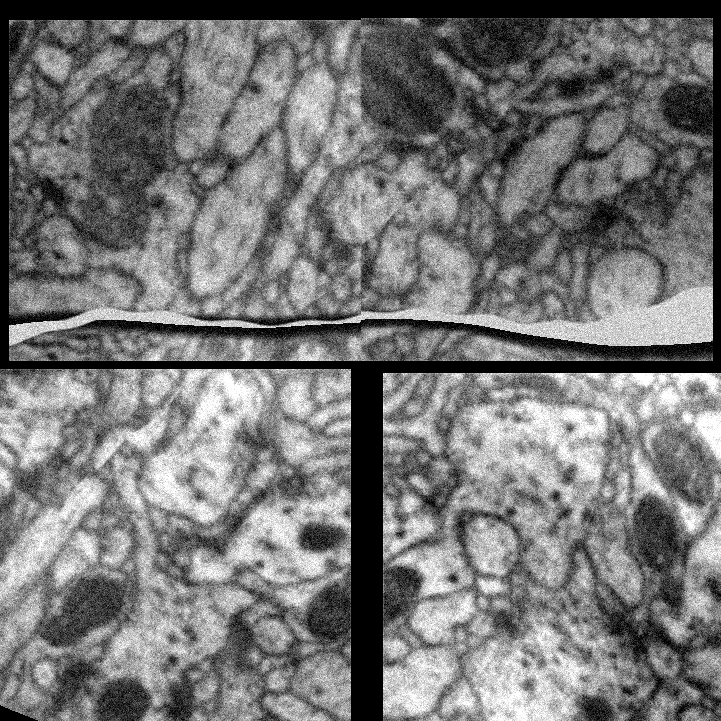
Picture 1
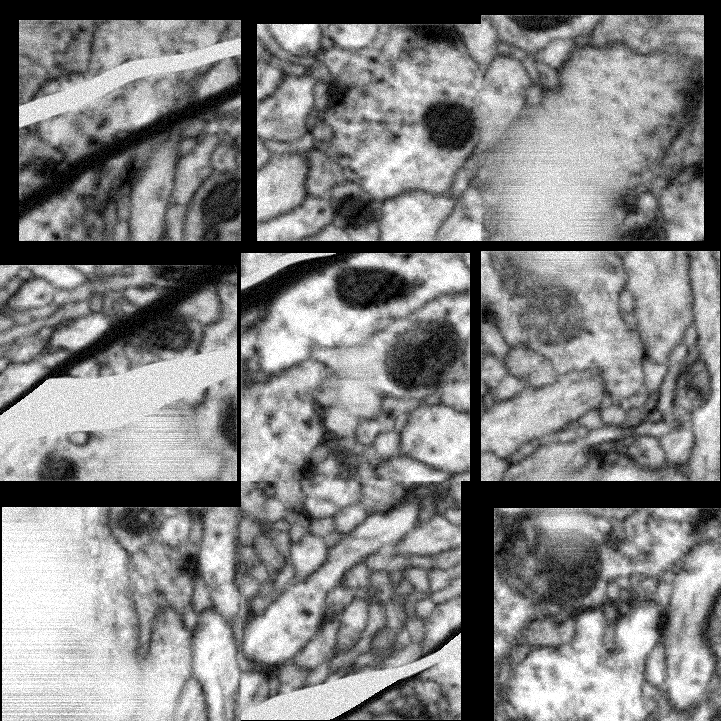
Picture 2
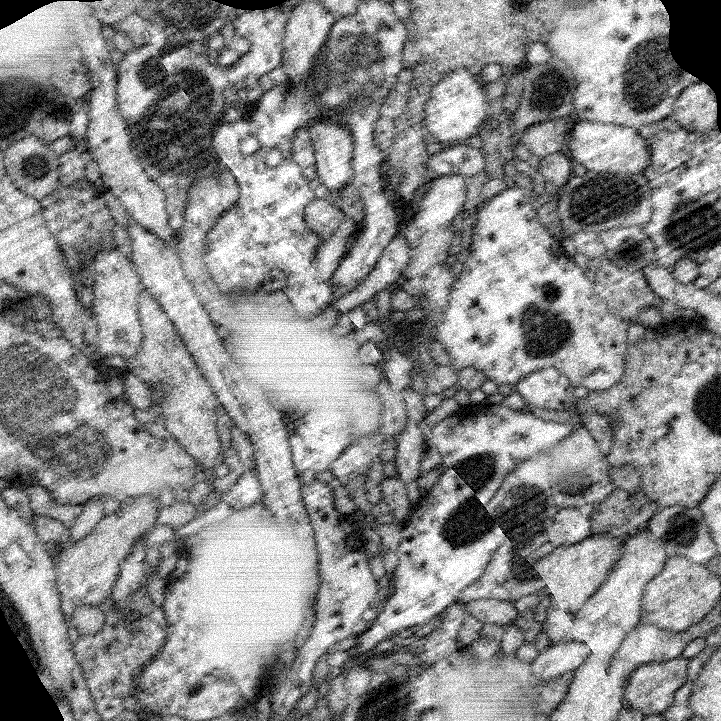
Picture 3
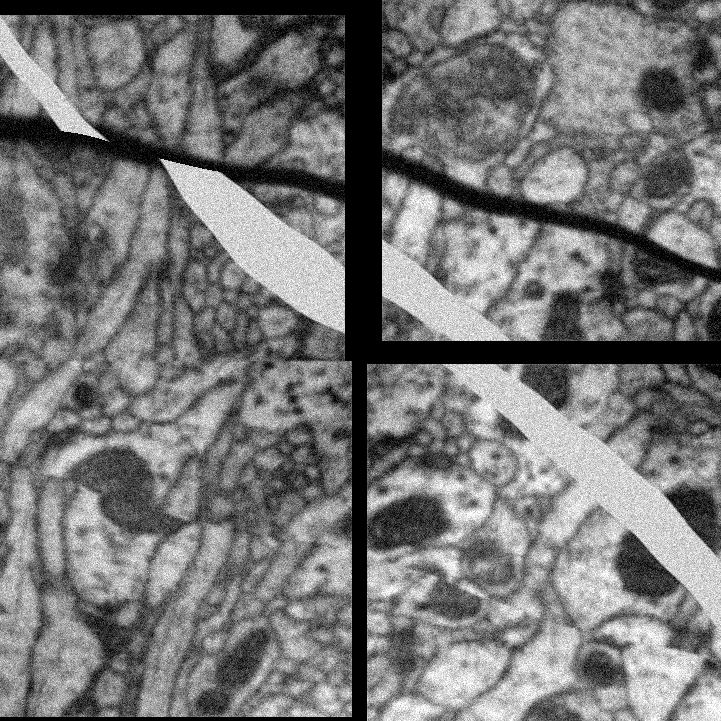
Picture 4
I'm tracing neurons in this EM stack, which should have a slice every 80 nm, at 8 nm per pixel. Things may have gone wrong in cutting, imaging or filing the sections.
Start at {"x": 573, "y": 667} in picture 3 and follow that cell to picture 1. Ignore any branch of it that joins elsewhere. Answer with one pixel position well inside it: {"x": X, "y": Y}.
{"x": 285, "y": 706}

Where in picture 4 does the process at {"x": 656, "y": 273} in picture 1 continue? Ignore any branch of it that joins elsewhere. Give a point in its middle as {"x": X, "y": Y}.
{"x": 558, "y": 178}

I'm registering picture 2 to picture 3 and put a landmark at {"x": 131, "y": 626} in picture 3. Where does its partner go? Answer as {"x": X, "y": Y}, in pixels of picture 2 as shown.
{"x": 63, "y": 32}

